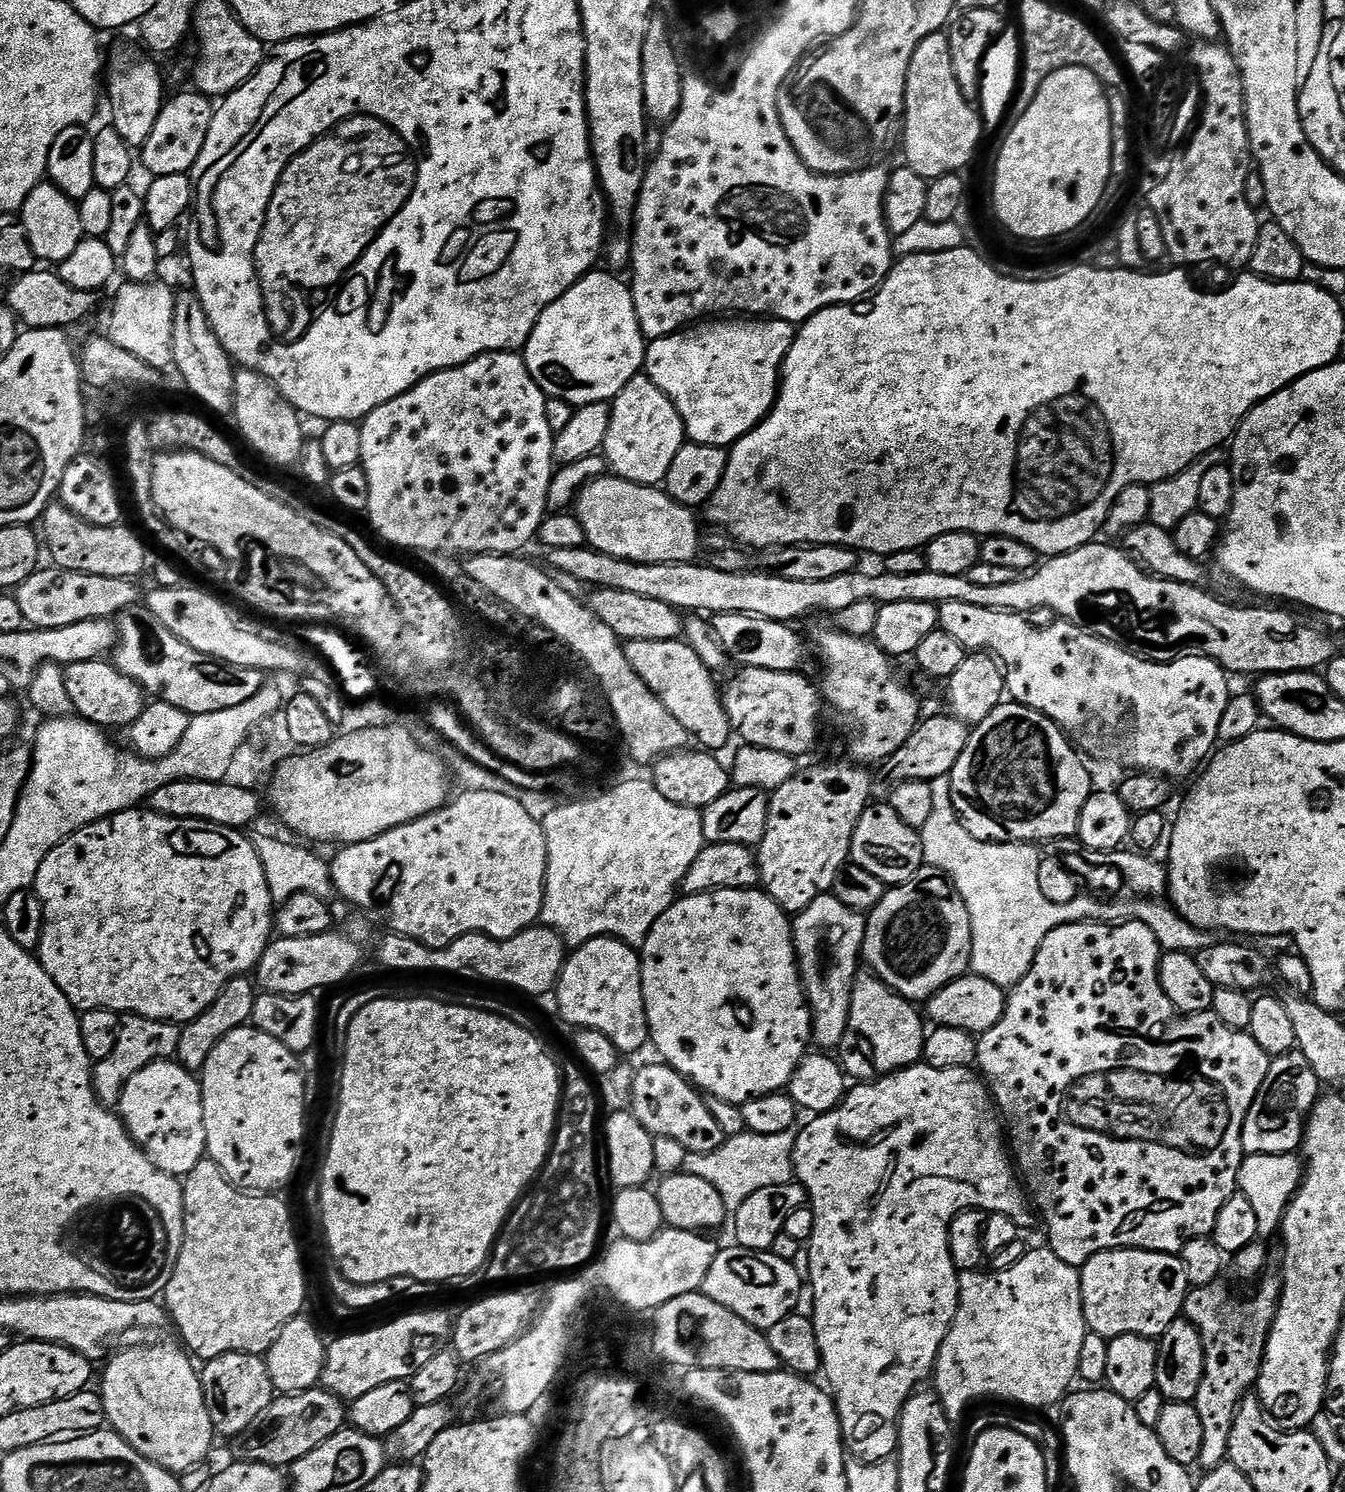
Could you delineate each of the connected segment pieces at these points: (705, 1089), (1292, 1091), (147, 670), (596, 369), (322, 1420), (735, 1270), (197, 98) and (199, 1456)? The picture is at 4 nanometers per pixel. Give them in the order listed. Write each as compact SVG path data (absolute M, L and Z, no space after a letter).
M759 887L713 888L710 892L693 896L681 895L669 906L666 914L662 914L658 922L654 922L640 952L642 994L646 1006L650 1044L660 1051L659 1059L663 1063L673 1068L701 1093L718 1098L722 1102L741 1105L747 1100L762 1098L771 1092L784 1092L801 1058L809 1051L813 1043L812 1012L808 1009L808 999L804 996L804 985L800 983L800 966L796 963L796 943L792 941L792 925L789 913L783 912L778 902L774 902L767 892Z
M1299 1050L1275 1057L1266 1074L1266 1082L1262 1082L1242 1126L1245 1153L1249 1156L1286 1156L1295 1153L1303 1145L1306 1121L1321 1092L1322 1081L1316 1077L1310 1062L1306 1062Z
M147 606L127 608L114 618L116 626L116 650L114 663L116 669L126 678L138 682L149 697L170 703L171 706L184 710L191 717L211 714L218 710L229 709L249 701L266 683L265 673L250 670L246 666L223 664L211 656L186 646Z
M593 270L587 272L570 290L562 294L538 318L530 338L524 343L522 355L534 382L543 390L544 395L574 406L581 404L608 404L615 400L635 376L641 375L644 367L646 337L640 329L638 314L634 306L632 289L619 280L619 275L611 271Z
M319 1386L308 1388L305 1392L295 1394L280 1394L270 1402L266 1410L242 1434L231 1437L232 1452L237 1461L269 1464L284 1470L298 1458L310 1454L326 1438L338 1434L346 1424L346 1404L334 1393Z
M721 1247L717 1251L714 1263L706 1273L702 1289L706 1298L714 1298L718 1306L726 1306L726 1310L738 1314L742 1322L761 1330L767 1330L797 1311L802 1272L795 1268L797 1265L793 1261L778 1258L772 1251L755 1252L731 1247Z
M195 90L180 92L165 103L164 109L158 114L158 122L154 122L154 130L150 130L150 138L146 138L138 152L139 163L140 160L144 163L149 177L191 173L192 167L198 162L198 154L202 154L202 146L206 146L213 111L213 101Z
M179 1343L176 1344L148 1344L145 1348L128 1348L118 1353L112 1361L109 1359L103 1365L104 1377L98 1387L99 1398L104 1403L104 1418L111 1431L117 1432L125 1442L134 1446L142 1458L173 1474L188 1472L194 1466L205 1463L214 1441L197 1365L193 1357Z

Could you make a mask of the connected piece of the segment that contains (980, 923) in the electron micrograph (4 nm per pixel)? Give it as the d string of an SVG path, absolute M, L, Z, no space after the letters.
M943 776L931 781L931 785L934 806L930 810L930 819L926 821L926 826L919 829L925 865L943 872L952 881L952 887L960 895L970 914L971 971L1007 990L1013 984L1022 982L1022 978L1030 970L1030 966L1038 954L1038 946L1042 946L1044 941L1043 935L1040 934L1024 936L1024 924L1030 923L1031 920L1041 920L1044 926L1051 925L1053 923L1052 915L1058 912L1057 904L1050 902L1050 898L1042 898L1042 890L1038 890L1038 866L1042 859L1042 853L1036 849L1039 847L1032 842L993 844L990 840L974 838L974 834L970 834L964 829L954 810L948 777Z

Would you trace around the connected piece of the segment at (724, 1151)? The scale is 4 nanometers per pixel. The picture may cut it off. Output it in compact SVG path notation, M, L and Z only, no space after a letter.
M744 1131L737 1136L725 1139L722 1146L713 1152L689 1152L684 1171L694 1174L694 1178L706 1178L718 1194L722 1194L722 1202L726 1202L729 1210L734 1210L750 1194L762 1190L766 1186L782 1186L794 1180L792 1167L792 1151L796 1145L796 1132L782 1134L754 1134Z

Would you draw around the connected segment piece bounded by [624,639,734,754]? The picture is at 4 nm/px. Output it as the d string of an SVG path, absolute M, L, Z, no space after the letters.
M683 639L667 640L666 642L630 640L624 644L624 653L626 658L630 658L630 666L634 666L634 674L638 674L638 678L642 678L642 682L646 682L646 686L650 686L650 690L654 690L654 694L658 694L662 706L666 706L666 710L670 710L670 714L674 714L674 718L678 718L678 722L682 722L689 737L695 743L697 740L700 743L697 745L701 749L716 754L719 753L719 748L727 746L728 739L733 739L732 723L724 709L724 698L718 684L716 688L717 677L709 668L702 666L702 658L698 658L698 654L694 654L694 650L687 642Z

